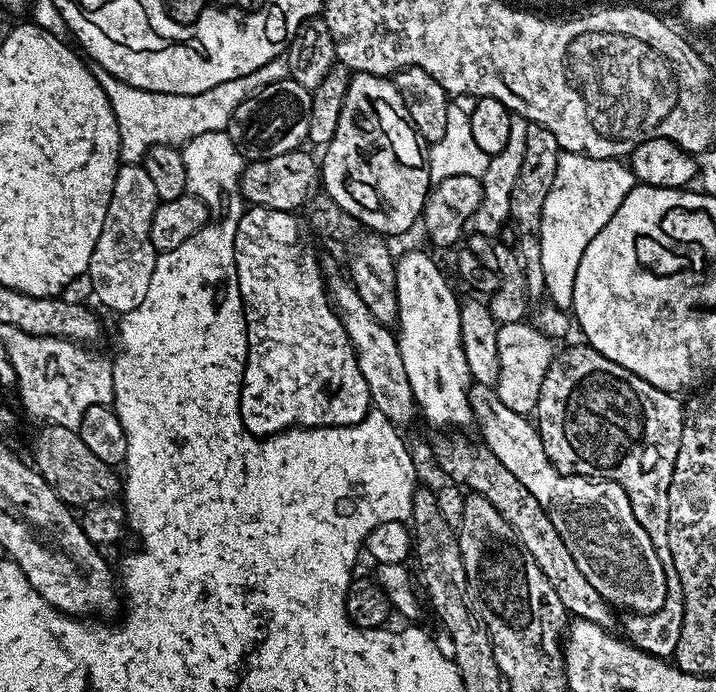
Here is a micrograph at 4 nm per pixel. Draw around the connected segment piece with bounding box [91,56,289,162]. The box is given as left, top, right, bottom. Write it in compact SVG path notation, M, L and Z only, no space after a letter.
M284 56L266 62L266 66L254 70L242 78L222 82L202 94L193 96L142 90L114 78L102 66L92 64L91 69L98 78L102 90L106 90L106 98L110 98L110 106L114 110L118 122L120 158L124 162L143 161L146 150L159 144L183 146L198 134L225 131L234 110L238 110L238 106L246 97L252 96L262 86L270 86L270 82L289 79L288 64Z

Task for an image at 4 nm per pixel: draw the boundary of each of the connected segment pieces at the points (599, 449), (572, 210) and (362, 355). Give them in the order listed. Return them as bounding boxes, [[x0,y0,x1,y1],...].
[[534,343,684,659],[540,151,638,309],[322,259,418,426]]

